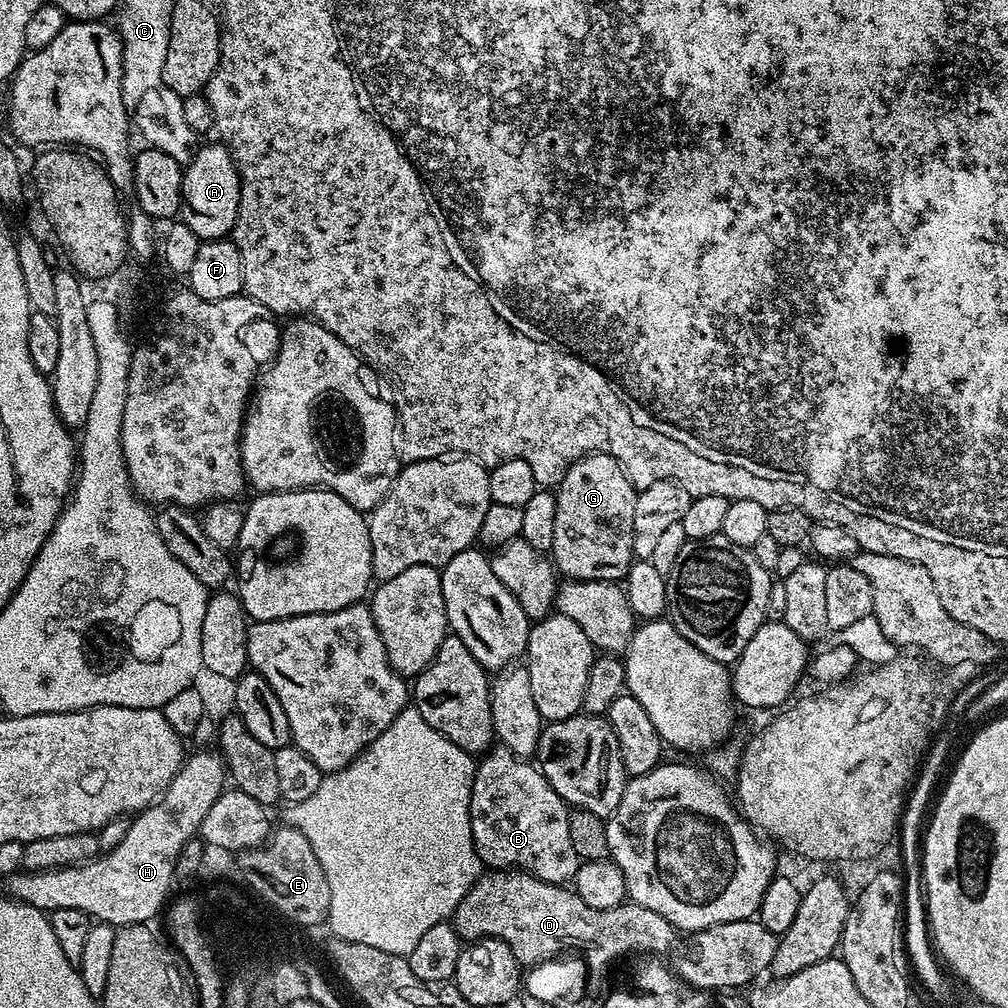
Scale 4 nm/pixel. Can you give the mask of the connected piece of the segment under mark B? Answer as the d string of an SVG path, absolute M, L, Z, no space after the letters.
M503 746L493 747L481 760L484 761L479 761L476 764L476 774L472 777L472 802L470 806L472 811L472 841L476 847L476 853L481 865L487 866L492 870L513 868L521 872L528 872L532 876L537 876L539 880L545 880L551 884L567 885L575 877L576 871L579 870L582 863L580 856L574 854L574 845L570 843L569 805L565 804L563 798L556 793L554 786L550 786L550 782L541 774L539 767L535 763L529 762L525 757L514 755L510 749Z

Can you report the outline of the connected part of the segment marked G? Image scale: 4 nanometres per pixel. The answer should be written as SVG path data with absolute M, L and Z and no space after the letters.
M589 452L581 460L574 461L567 474L560 479L554 495L558 515L554 518L554 542L550 556L555 567L570 580L623 581L634 559L634 506L638 490L629 482L620 463L605 452Z

